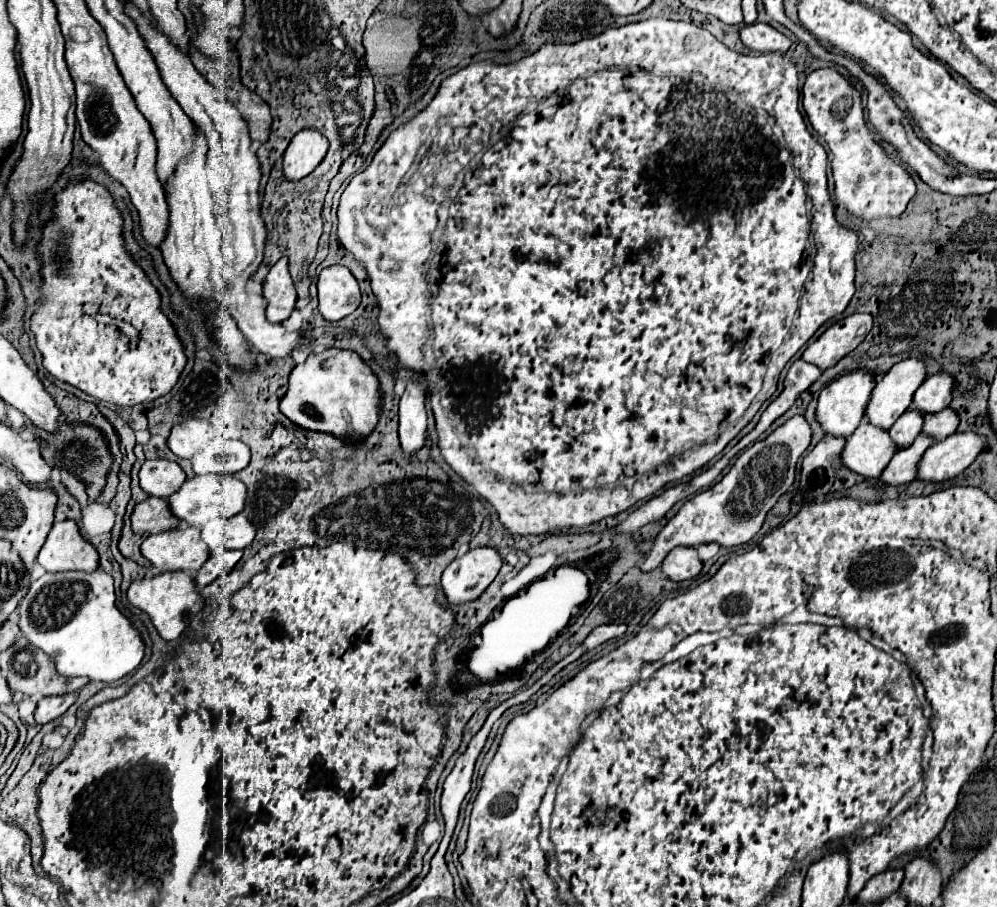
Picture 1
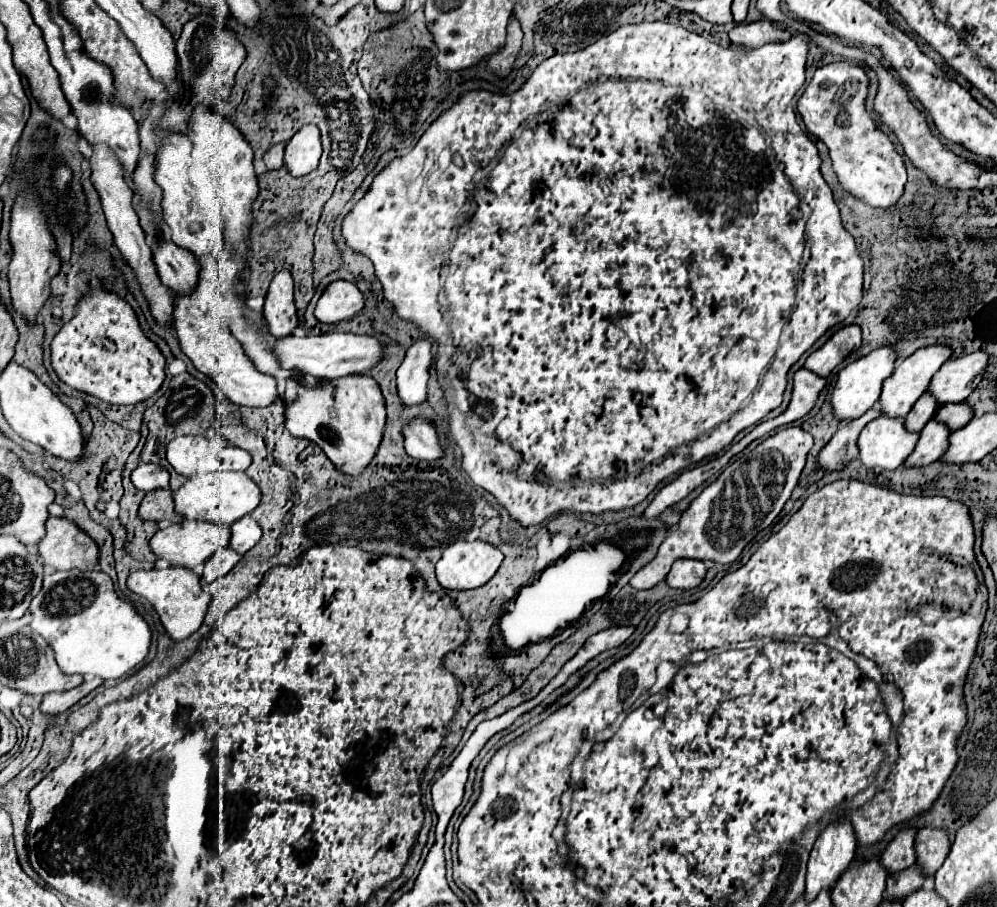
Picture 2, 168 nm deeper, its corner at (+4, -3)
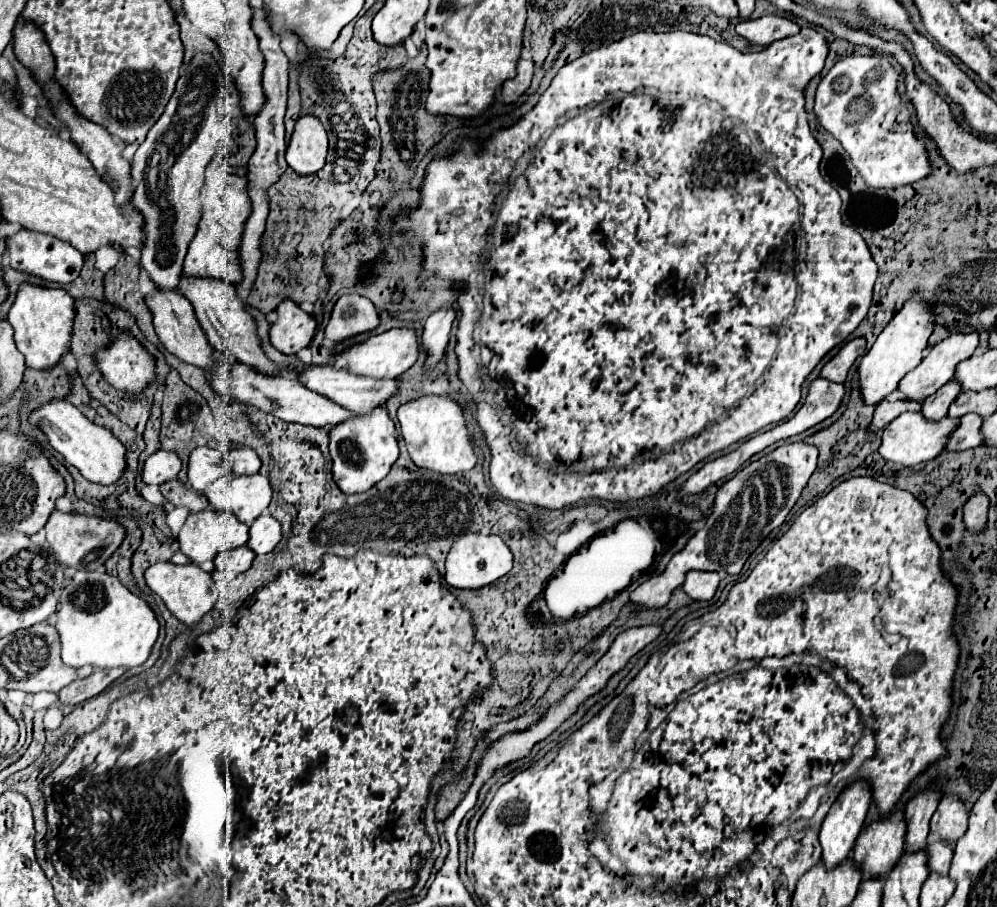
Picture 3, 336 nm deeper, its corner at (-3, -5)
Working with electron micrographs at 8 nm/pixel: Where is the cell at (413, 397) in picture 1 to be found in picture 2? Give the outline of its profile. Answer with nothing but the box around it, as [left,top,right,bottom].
[397,337,433,405]

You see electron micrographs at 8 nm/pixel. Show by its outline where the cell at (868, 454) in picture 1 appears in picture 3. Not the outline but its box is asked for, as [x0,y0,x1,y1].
[878,411,960,467]

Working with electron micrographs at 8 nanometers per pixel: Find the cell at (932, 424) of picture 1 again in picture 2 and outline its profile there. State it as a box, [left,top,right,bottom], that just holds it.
[935,401,973,431]

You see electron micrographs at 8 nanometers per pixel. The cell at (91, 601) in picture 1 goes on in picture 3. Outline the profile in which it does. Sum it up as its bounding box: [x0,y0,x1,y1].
[56,571,160,669]

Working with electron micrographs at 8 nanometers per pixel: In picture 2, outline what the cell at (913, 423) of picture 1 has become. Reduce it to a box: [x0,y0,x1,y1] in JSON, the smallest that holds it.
[907,393,939,433]

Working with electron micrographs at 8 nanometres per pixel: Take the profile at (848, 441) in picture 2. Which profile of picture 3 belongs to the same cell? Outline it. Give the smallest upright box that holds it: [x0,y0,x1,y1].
[872,401,920,433]

